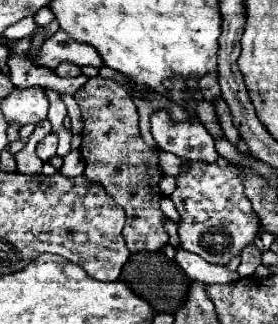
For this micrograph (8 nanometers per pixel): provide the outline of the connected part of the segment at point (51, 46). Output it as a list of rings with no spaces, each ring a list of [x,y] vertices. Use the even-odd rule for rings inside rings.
[[[57,30],[51,38],[43,42],[37,56],[31,58],[31,54],[25,54],[29,60],[35,60],[35,64],[45,68],[57,68],[61,62],[73,62],[77,66],[95,66],[101,68],[103,60],[95,48],[89,48],[85,44],[77,44],[67,32]]]

